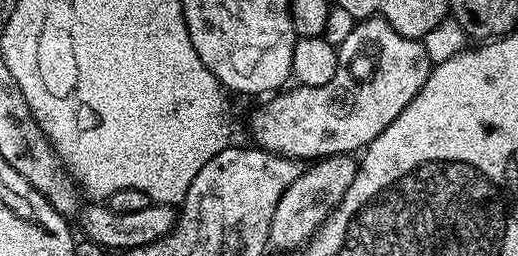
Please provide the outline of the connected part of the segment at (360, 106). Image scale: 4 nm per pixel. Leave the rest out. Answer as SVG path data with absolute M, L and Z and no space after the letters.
M370 16L353 26L337 45L338 65L327 85L279 91L267 99L270 101L263 108L255 110L250 132L257 147L299 162L354 154L384 134L396 114L416 98L420 86L428 82L432 67L425 43L404 38L383 16Z

